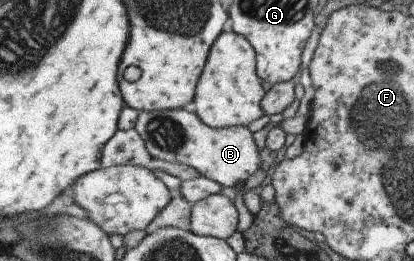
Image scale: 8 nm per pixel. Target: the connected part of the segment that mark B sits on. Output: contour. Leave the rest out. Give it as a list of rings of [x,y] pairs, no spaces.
[[[190,108],[139,111],[133,129],[145,143],[146,152],[152,160],[191,166],[202,177],[220,186],[234,186],[240,180],[244,182],[260,164],[259,150],[246,127],[209,127]]]

